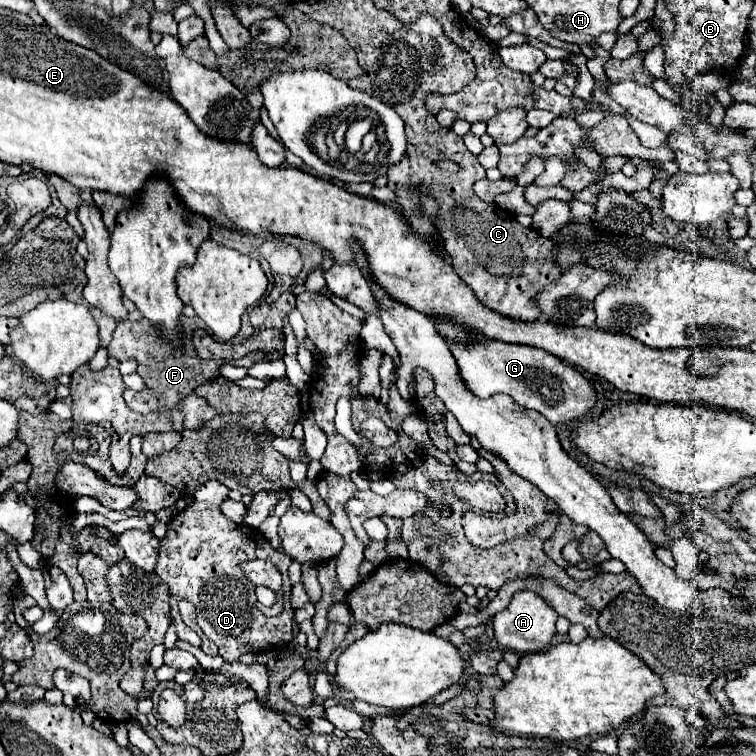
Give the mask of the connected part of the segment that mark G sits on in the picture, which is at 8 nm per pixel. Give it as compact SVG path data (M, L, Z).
M486 340L474 346L450 342L450 350L470 392L480 398L490 398L496 392L504 392L520 408L540 412L554 426L586 416L596 404L596 392L590 382L576 368L546 350L498 340Z

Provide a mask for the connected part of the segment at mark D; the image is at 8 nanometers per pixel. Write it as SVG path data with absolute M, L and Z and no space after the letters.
M208 480L194 490L194 504L190 504L182 512L178 512L178 516L168 524L168 534L160 542L160 558L158 558L154 572L170 586L170 596L176 596L176 602L180 600L180 596L184 596L184 580L188 580L188 576L192 576L192 604L196 606L196 612L198 612L198 626L218 646L218 654L224 658L224 662L238 662L238 658L246 652L260 654L260 652L268 652L268 650L278 650L278 648L284 648L294 638L294 626L292 626L294 610L282 610L278 616L264 616L256 606L254 584L244 578L244 574L238 566L242 562L256 560L256 558L272 560L278 566L278 570L282 572L284 588L290 588L292 582L288 580L288 566L292 560L286 554L276 552L268 544L268 540L262 536L260 530L240 526L240 524L234 524L232 520L228 520L220 512L220 504L226 498L228 498L228 488L216 480Z

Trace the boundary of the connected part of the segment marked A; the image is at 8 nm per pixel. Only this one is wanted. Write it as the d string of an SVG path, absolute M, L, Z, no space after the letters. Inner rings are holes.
M522 590L512 596L510 606L504 612L498 612L492 618L492 628L500 646L516 650L518 654L528 654L528 652L540 652L548 648L552 636L556 634L556 620L558 620L558 614L554 612L552 606L540 600L538 594L530 590Z

